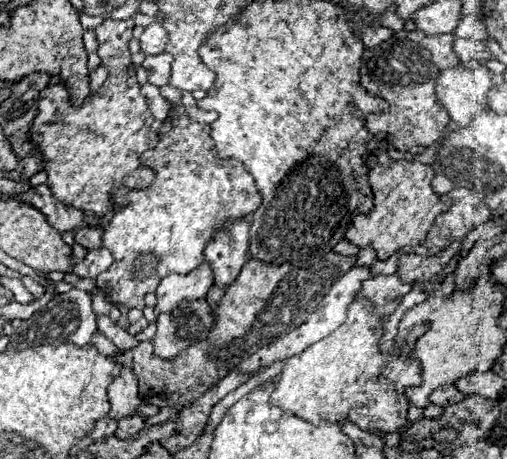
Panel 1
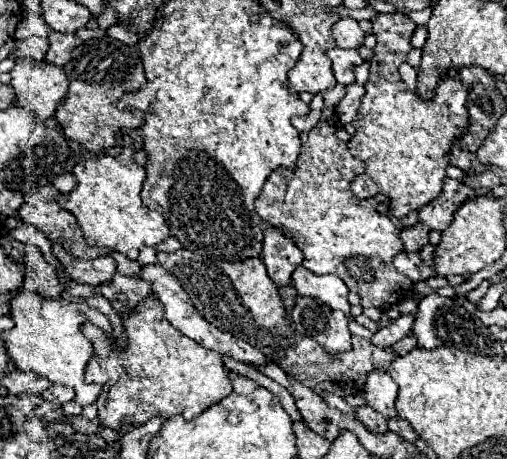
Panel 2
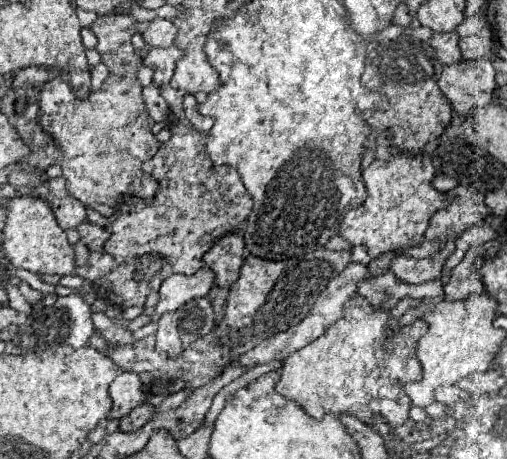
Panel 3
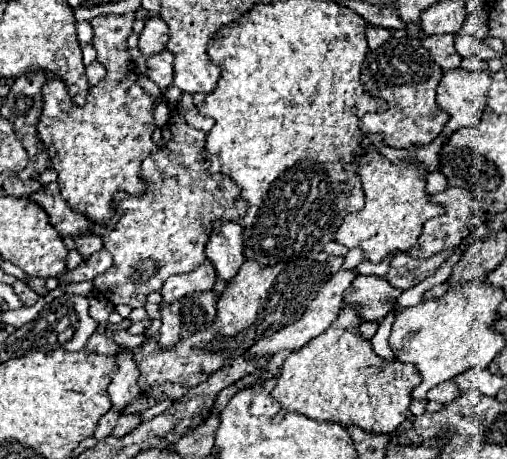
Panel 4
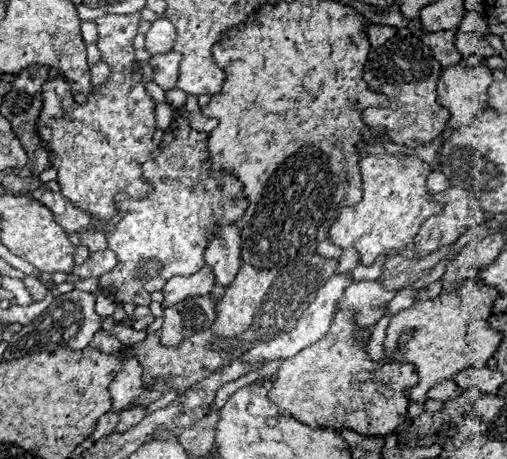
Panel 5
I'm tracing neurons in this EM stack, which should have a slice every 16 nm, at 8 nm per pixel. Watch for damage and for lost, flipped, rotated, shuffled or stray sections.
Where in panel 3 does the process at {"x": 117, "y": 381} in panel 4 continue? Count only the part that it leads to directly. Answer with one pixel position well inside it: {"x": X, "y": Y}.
{"x": 127, "y": 392}

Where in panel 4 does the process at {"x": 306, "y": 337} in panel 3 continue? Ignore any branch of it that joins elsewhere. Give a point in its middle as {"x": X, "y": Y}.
{"x": 323, "y": 312}

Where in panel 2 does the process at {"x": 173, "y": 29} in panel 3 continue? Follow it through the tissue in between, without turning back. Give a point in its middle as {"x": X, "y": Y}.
{"x": 345, "y": 33}

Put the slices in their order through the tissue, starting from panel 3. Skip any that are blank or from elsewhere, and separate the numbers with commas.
3, 2, 1, 5, 4

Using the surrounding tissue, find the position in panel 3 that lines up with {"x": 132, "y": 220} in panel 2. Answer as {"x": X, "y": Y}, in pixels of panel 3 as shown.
{"x": 374, "y": 220}

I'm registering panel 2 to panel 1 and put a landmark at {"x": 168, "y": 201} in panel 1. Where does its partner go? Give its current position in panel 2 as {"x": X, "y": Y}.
{"x": 340, "y": 212}

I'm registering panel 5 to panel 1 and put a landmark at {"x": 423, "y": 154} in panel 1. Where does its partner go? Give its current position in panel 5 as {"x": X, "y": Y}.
{"x": 421, "y": 149}

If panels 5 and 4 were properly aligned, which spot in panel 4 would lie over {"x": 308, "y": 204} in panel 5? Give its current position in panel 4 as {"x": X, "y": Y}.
{"x": 311, "y": 211}

